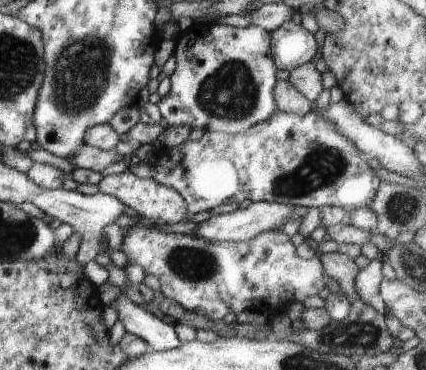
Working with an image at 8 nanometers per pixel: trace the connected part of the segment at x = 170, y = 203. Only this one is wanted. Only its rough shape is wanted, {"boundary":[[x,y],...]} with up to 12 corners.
{"boundary":[[131,169],[103,176],[115,196],[154,225],[173,225],[187,204],[173,188]]}

